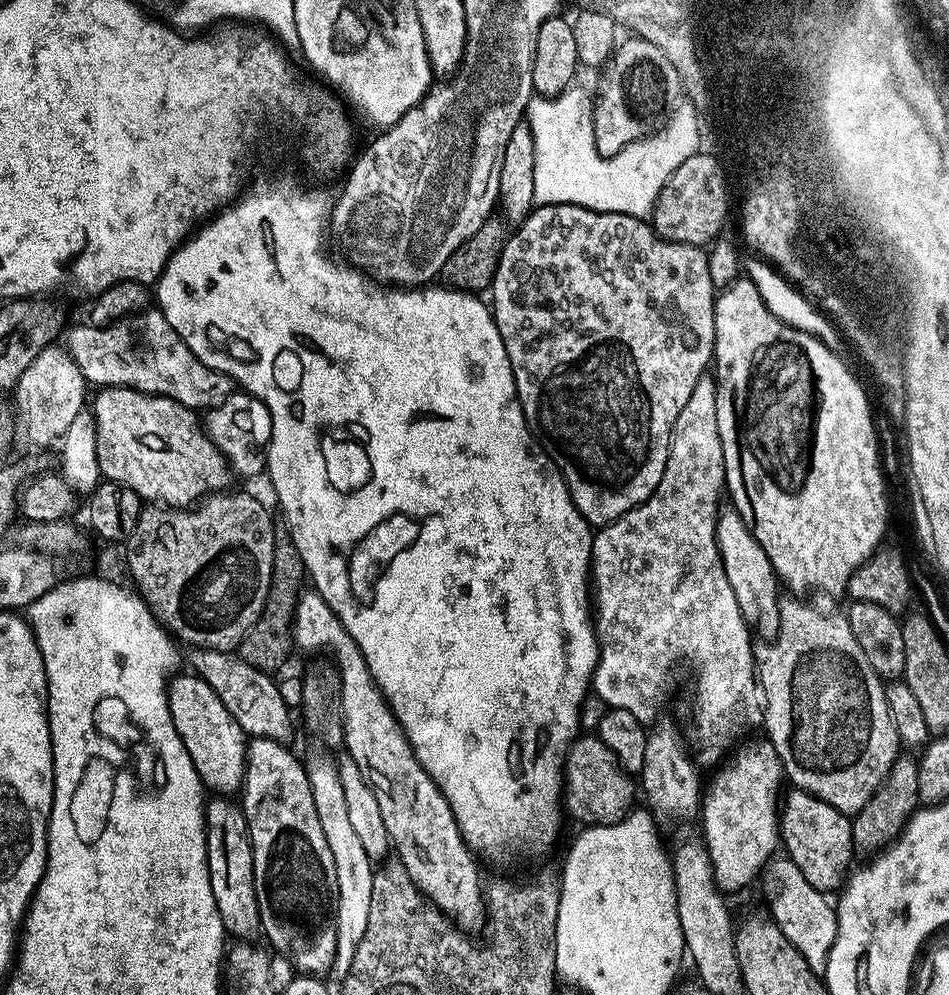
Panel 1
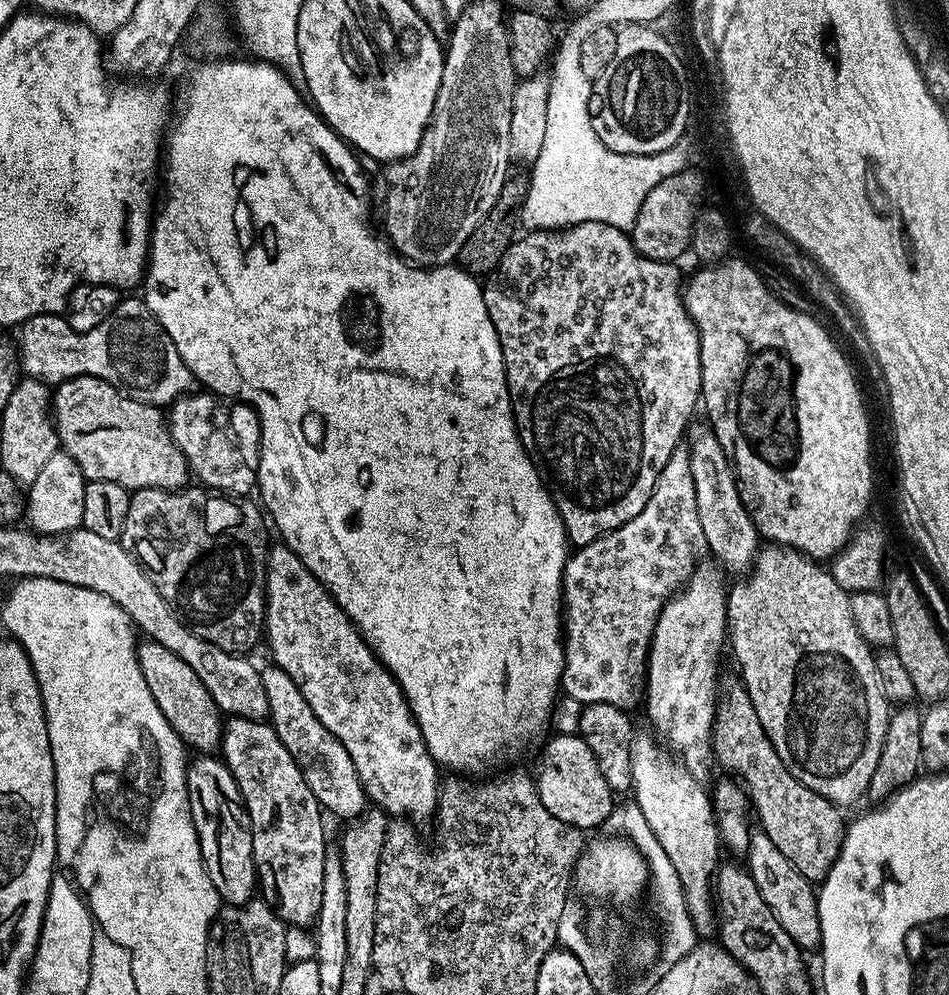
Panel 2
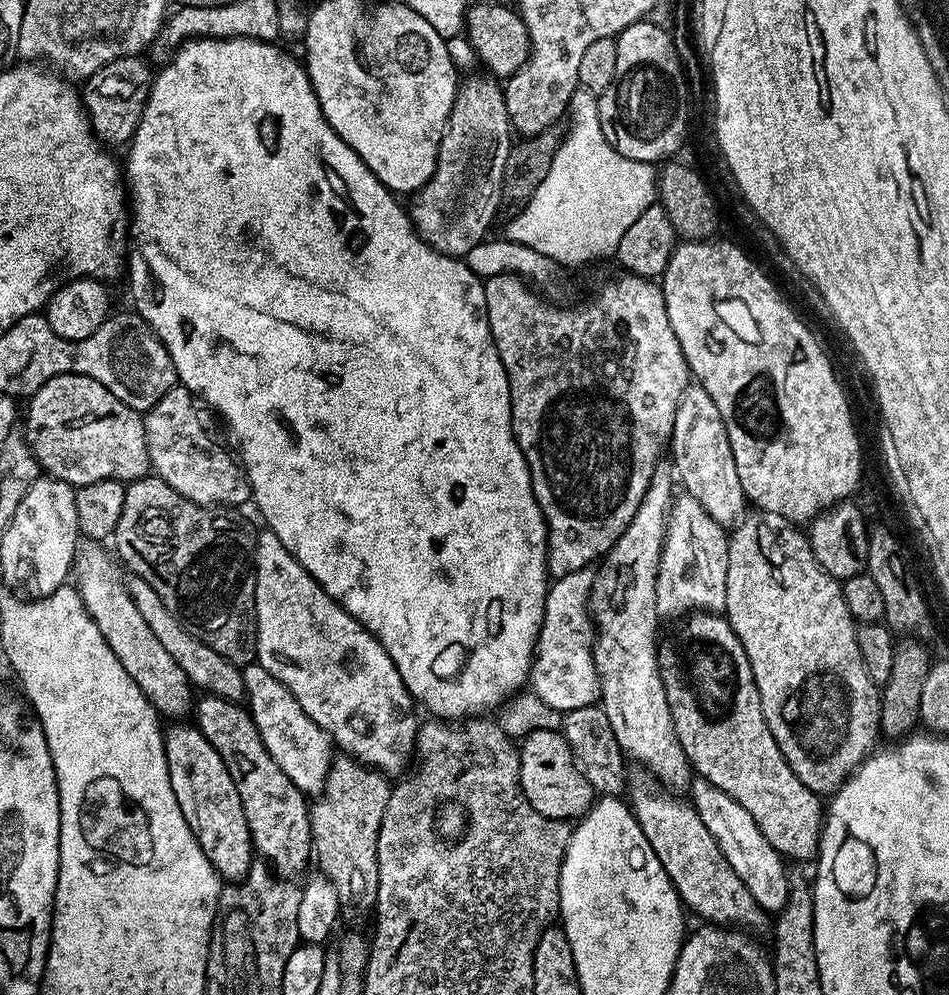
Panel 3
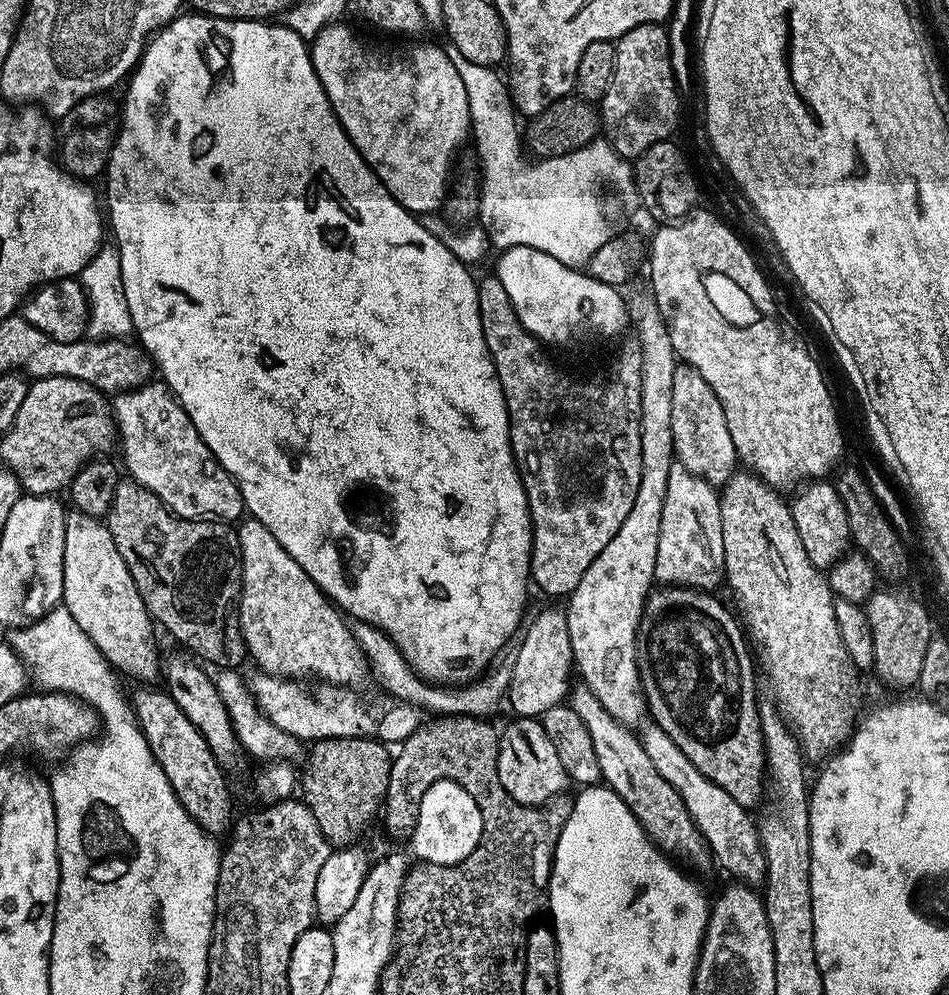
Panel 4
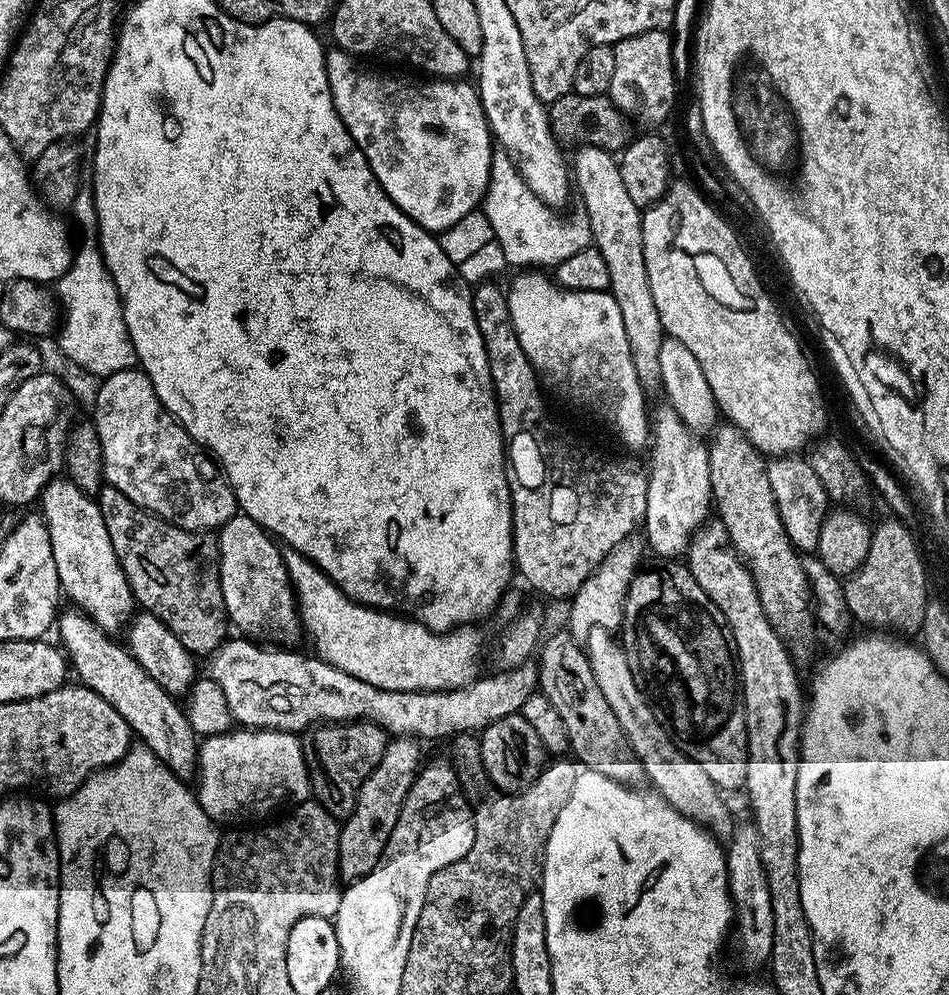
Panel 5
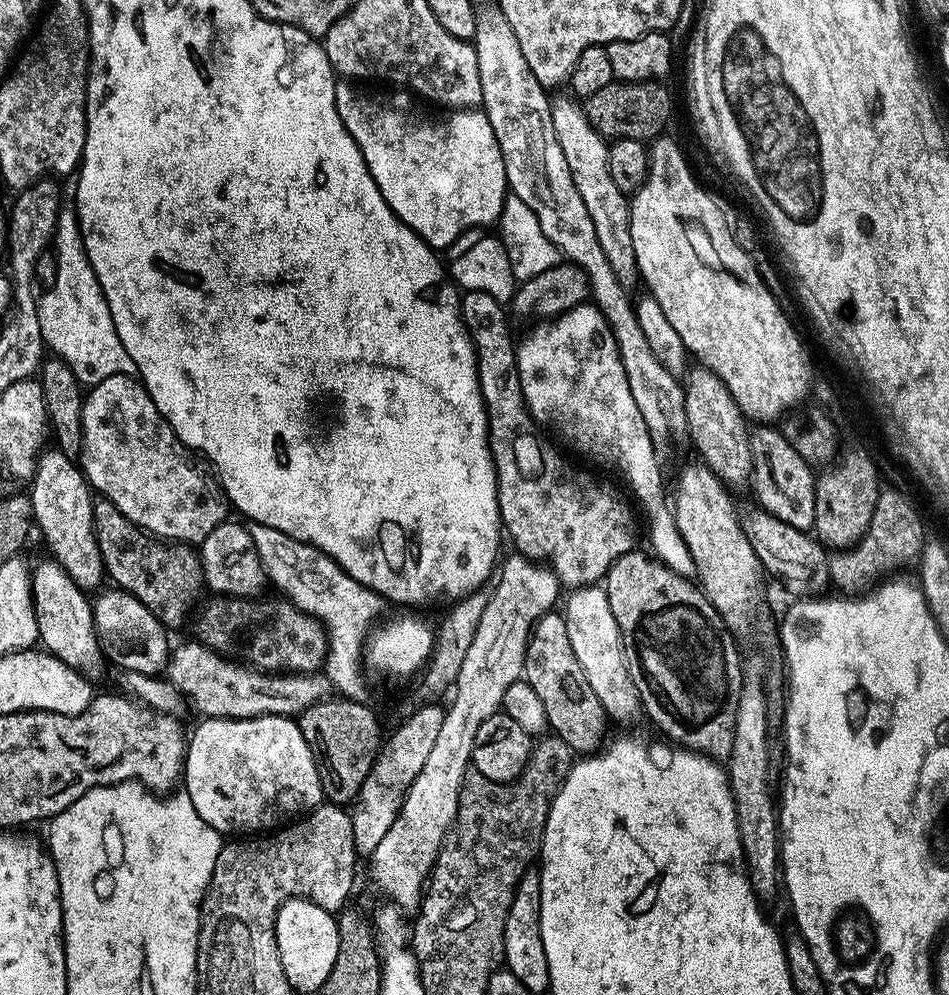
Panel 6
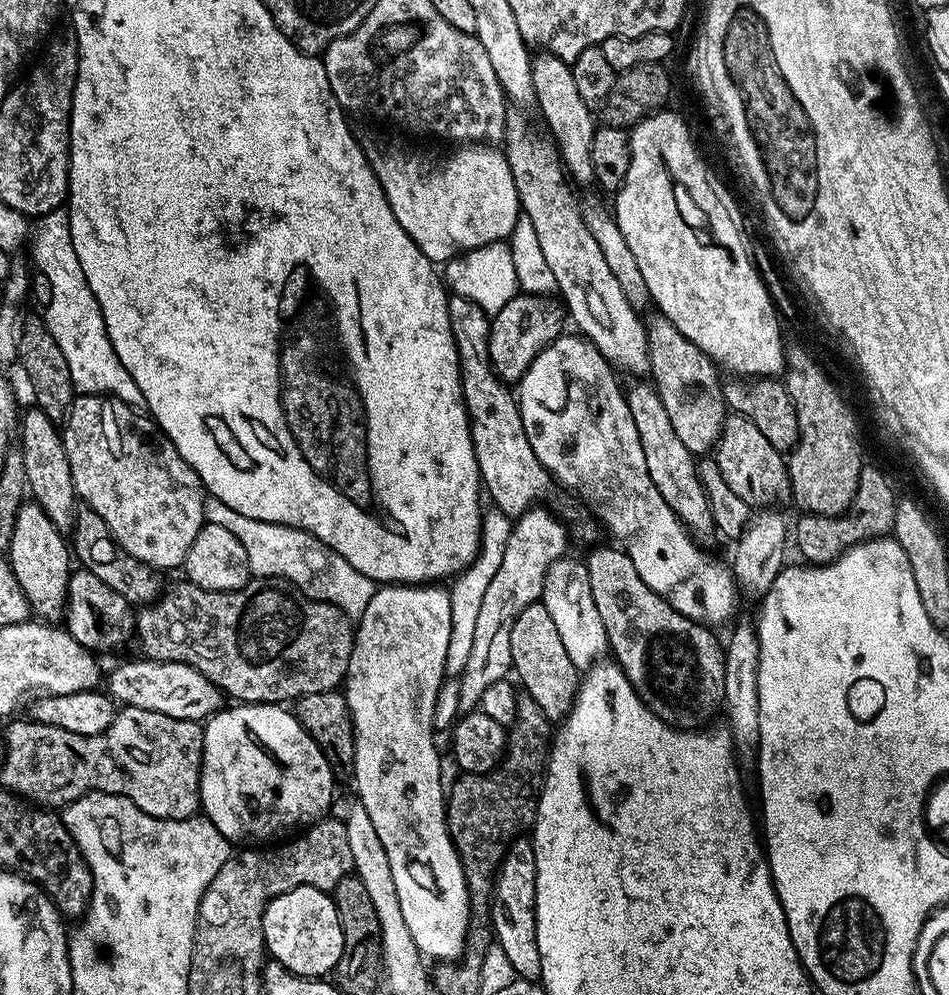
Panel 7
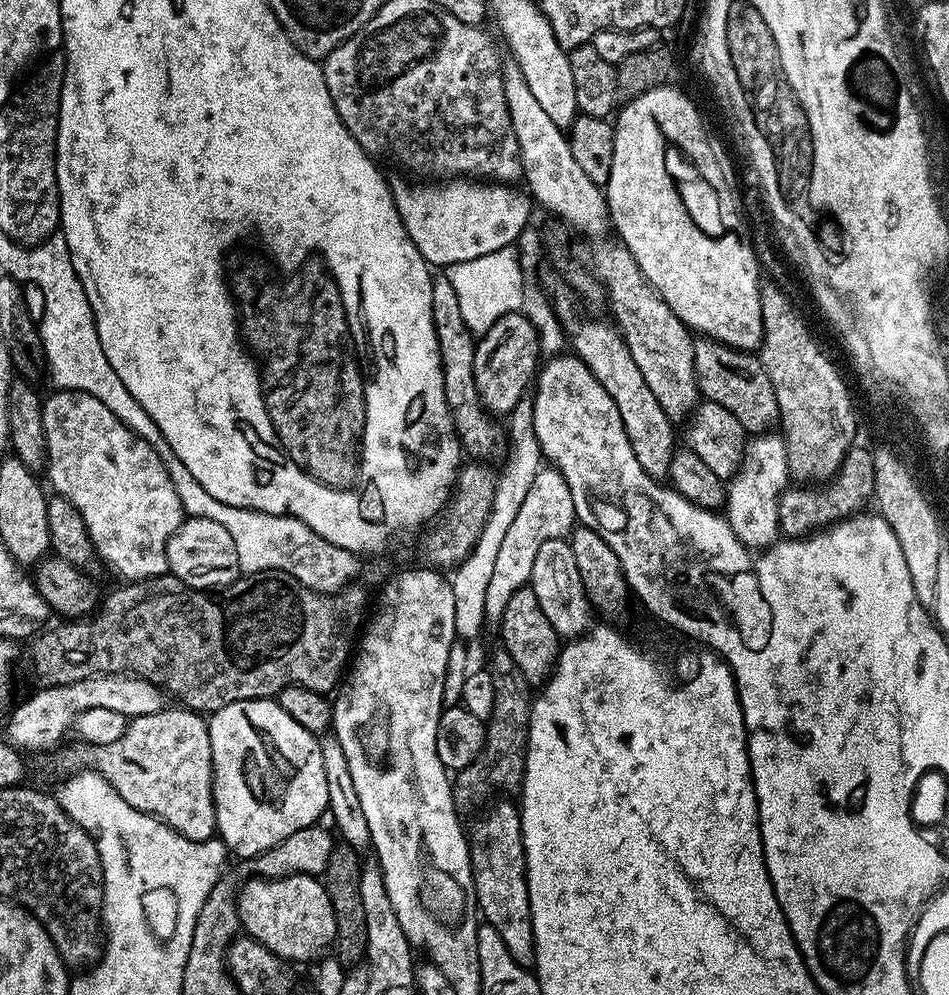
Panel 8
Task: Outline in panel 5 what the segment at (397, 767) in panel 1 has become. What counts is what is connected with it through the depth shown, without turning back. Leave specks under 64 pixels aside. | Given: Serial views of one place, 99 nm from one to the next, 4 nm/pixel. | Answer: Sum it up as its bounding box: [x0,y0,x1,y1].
[218,514,302,646]

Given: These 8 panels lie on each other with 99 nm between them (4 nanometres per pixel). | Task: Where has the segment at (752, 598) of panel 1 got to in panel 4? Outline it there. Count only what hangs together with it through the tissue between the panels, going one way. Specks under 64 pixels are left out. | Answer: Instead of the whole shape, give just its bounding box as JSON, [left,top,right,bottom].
[670,363,738,486]

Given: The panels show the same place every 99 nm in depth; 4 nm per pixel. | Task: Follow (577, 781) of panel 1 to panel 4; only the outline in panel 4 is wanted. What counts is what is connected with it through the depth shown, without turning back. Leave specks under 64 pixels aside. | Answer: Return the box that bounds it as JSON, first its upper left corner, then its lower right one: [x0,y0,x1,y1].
[496,716,570,804]

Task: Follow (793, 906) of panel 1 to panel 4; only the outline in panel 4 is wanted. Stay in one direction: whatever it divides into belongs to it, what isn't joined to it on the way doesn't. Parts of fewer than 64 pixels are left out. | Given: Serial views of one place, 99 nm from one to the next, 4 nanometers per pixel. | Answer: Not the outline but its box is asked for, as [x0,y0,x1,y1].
[638,722,766,886]

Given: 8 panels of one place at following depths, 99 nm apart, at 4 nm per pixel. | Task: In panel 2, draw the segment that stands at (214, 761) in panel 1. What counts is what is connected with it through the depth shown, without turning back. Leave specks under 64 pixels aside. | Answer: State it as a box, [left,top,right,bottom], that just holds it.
[136,639,222,754]

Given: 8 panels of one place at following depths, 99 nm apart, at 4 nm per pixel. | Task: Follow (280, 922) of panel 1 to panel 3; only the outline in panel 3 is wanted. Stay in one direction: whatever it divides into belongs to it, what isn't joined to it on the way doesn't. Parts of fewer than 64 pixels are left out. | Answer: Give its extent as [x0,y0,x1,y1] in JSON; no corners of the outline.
[194,694,313,878]

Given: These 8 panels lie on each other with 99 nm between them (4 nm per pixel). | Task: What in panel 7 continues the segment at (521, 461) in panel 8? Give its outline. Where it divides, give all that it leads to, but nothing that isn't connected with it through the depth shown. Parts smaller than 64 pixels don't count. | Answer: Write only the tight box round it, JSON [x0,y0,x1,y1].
[445,510,514,677]

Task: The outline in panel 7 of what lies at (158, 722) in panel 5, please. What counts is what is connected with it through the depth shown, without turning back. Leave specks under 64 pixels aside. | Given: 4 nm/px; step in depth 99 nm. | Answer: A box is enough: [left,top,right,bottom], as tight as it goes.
[6,502,73,622]

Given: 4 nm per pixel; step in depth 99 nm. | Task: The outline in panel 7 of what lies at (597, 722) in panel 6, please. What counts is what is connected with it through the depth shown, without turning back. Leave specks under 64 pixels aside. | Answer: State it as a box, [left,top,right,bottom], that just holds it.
[510,602,581,722]

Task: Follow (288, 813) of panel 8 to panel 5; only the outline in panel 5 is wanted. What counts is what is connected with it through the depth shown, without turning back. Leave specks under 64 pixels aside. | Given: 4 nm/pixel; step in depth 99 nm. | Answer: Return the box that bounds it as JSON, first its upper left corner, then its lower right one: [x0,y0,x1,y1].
[198,730,310,825]

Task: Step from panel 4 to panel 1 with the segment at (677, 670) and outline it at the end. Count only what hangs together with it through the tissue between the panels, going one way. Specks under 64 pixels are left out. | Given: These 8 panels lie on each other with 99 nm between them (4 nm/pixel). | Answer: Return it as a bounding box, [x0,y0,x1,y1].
[778,787,853,894]

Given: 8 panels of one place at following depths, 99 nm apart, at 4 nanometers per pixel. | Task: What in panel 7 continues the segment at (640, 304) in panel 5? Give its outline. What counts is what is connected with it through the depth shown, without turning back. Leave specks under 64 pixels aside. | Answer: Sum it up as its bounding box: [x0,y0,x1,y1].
[532,50,598,184]

